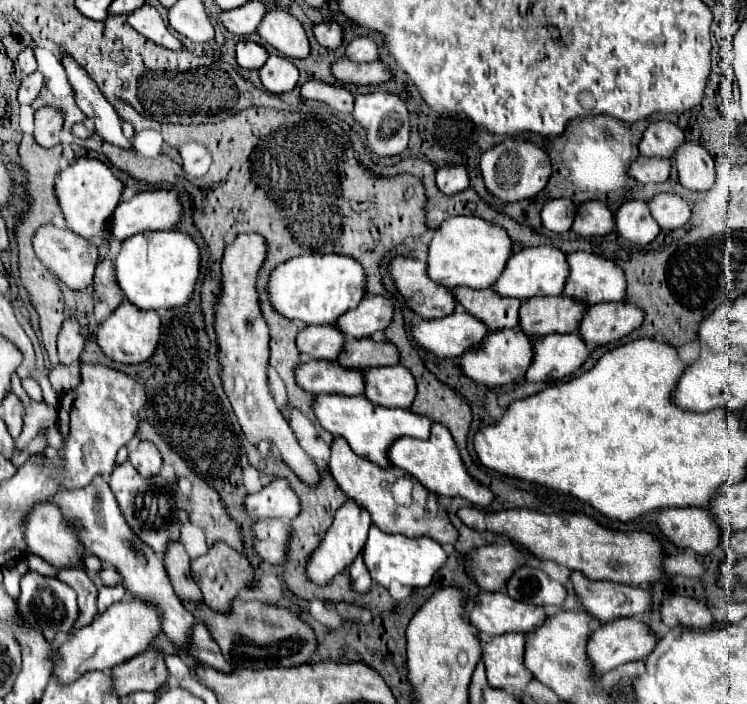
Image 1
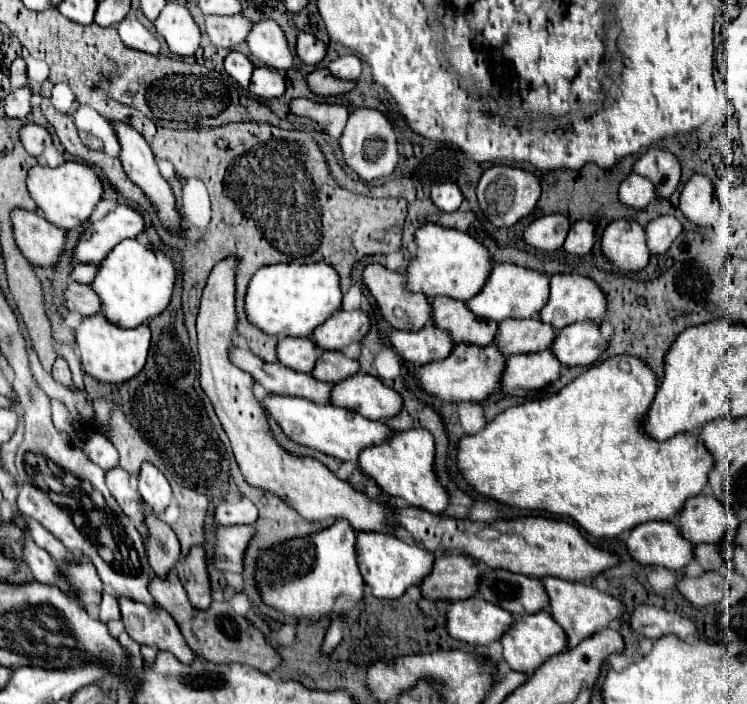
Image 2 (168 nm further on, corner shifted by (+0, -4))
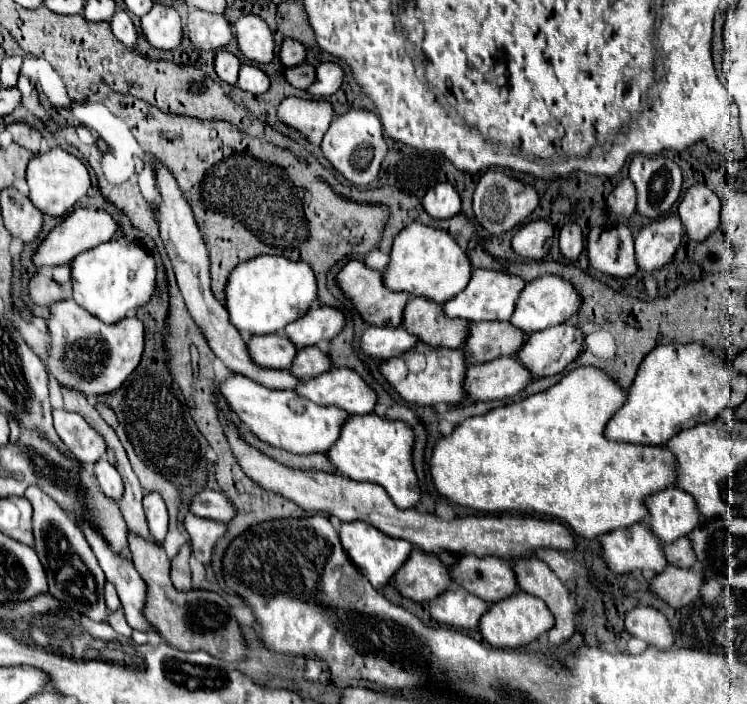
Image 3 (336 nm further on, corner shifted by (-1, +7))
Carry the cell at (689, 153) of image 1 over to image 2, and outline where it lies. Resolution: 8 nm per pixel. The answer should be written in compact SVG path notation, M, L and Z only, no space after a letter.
M694 173L680 193L682 213L696 225L714 225L718 219L718 203L714 201L714 185L710 177Z

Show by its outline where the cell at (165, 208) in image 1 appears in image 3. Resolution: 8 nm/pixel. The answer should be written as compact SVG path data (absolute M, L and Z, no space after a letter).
M75 208L59 226L55 226L45 240L39 244L39 248L35 250L31 262L37 268L43 266L61 266L61 264L69 264L79 252L93 248L101 242L107 242L113 234L117 232L117 222L105 212L105 210L87 210L87 208Z

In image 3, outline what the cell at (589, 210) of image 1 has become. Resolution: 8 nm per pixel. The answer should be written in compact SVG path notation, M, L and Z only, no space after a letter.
M571 222L571 224L565 224L559 232L559 252L575 262L579 258L579 254L583 252L583 234L581 234L581 228Z

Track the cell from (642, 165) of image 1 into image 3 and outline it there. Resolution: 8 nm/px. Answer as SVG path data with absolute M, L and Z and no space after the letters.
M629 178L607 196L607 210L621 218L629 218L635 212L635 186L631 186Z

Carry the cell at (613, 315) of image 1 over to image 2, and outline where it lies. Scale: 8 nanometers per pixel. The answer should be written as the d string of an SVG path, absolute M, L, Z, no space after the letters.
M580 321L558 331L550 349L564 365L592 365L608 349L608 341L602 337L598 323Z

